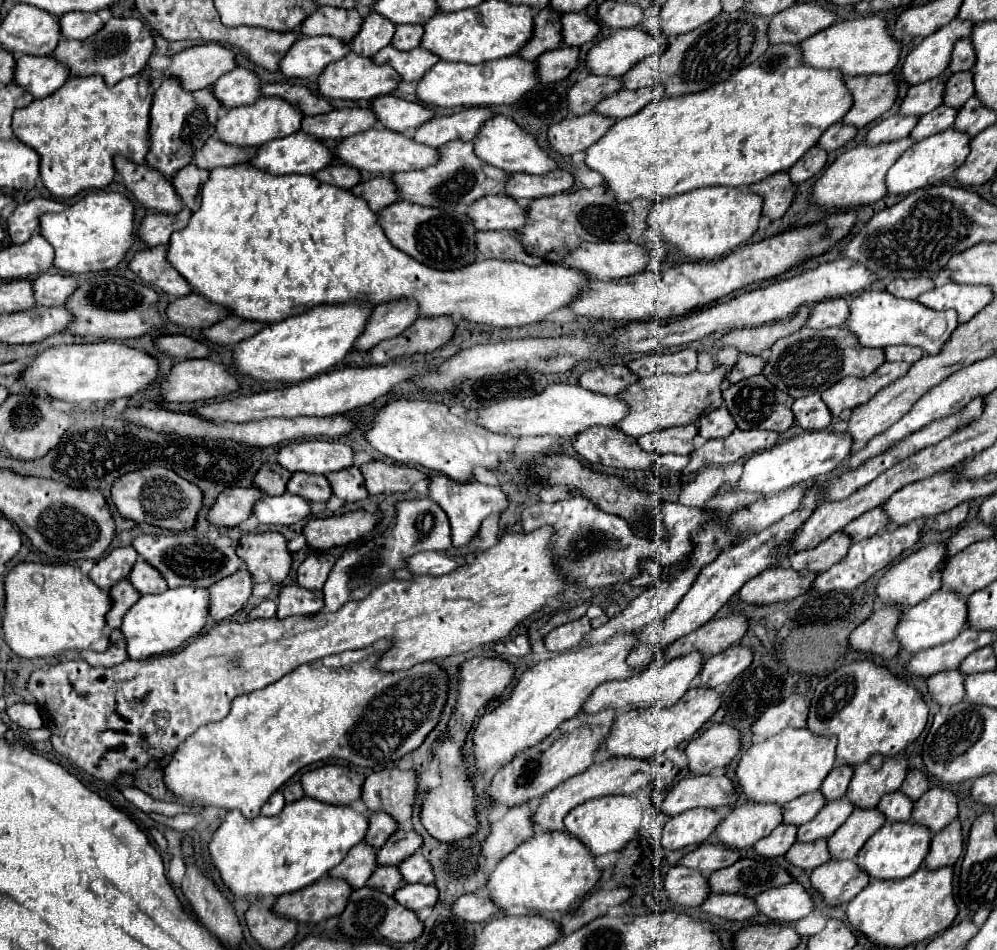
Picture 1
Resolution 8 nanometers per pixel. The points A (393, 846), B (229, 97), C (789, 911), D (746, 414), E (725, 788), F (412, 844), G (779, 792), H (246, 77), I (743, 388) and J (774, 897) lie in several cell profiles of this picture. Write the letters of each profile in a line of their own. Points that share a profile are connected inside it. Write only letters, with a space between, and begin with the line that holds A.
A F
B H
C J
D I
E
G

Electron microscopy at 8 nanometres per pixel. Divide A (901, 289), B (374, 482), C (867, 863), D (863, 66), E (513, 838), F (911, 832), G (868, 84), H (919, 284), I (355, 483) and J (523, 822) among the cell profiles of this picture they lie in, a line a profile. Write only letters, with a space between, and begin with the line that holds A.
A H
B
C F
D
E J
G
I

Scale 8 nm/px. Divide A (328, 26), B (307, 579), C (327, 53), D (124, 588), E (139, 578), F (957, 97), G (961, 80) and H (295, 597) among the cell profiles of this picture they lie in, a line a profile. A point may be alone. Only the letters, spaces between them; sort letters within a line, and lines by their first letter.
A
B
C
D
E
F G
H

